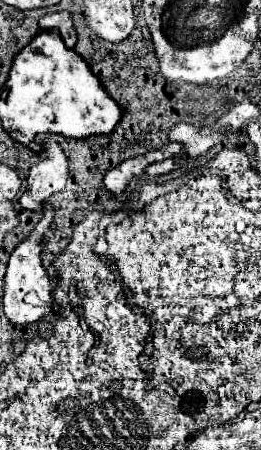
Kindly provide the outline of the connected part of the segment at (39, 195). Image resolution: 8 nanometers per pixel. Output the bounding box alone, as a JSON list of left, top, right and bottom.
[27,145,69,203]

